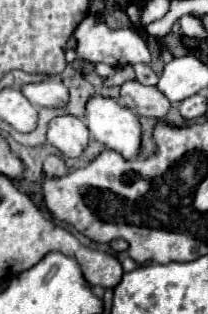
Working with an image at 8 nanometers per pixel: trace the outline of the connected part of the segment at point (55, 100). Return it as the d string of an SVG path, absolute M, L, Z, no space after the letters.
M51 76L47 80L41 80L41 82L31 82L31 84L25 84L19 88L23 92L23 96L31 102L31 104L37 104L37 106L51 106L51 108L57 108L57 106L63 106L67 104L67 86L63 84L61 78L57 76Z

